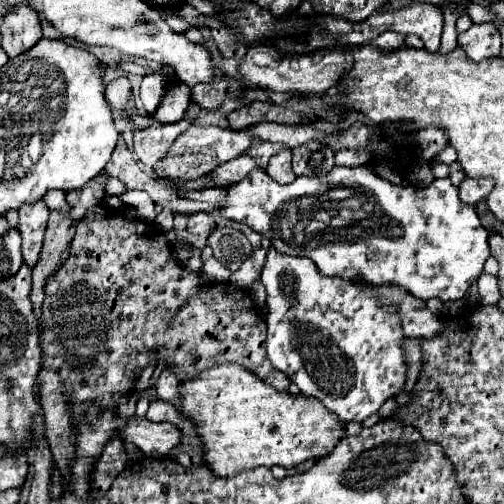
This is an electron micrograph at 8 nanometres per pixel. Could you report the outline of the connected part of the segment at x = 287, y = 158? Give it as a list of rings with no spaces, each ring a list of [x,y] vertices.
[[[289,149],[271,157],[269,167],[267,167],[267,175],[271,175],[271,179],[275,179],[277,183],[293,183],[295,181],[295,175],[291,169],[291,151]]]

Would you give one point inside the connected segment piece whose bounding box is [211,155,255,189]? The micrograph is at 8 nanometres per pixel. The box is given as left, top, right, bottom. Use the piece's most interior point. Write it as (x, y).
(233, 172)

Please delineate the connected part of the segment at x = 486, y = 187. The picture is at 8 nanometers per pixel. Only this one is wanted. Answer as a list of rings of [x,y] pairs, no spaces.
[[[467,177],[459,185],[459,197],[461,197],[463,203],[475,205],[475,203],[479,203],[481,199],[485,199],[491,193],[493,185],[495,185],[495,181],[491,177],[479,177],[479,179]]]

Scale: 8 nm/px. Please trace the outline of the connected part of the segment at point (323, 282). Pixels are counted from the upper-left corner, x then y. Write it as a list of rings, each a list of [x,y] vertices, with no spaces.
[[[269,249],[267,253],[267,261],[265,261],[265,267],[261,271],[261,281],[267,289],[267,307],[269,307],[269,319],[267,319],[267,327],[269,327],[269,333],[267,333],[267,353],[269,353],[269,361],[273,363],[275,369],[283,371],[291,383],[295,383],[299,389],[301,389],[301,395],[305,397],[315,397],[319,399],[325,409],[333,415],[339,415],[339,419],[343,423],[349,423],[349,421],[355,421],[355,423],[361,423],[363,419],[367,419],[369,415],[375,415],[379,411],[379,407],[399,395],[403,389],[405,389],[405,379],[407,379],[407,359],[405,359],[405,353],[403,353],[403,339],[405,339],[405,333],[403,333],[403,325],[401,325],[401,317],[399,317],[399,311],[395,309],[395,305],[383,305],[379,295],[373,293],[373,291],[365,291],[365,289],[359,289],[355,283],[347,281],[347,279],[339,279],[339,277],[325,277],[325,275],[319,275],[315,263],[311,263],[311,259],[305,259],[305,257],[287,257],[283,253],[279,253],[277,249]]]

